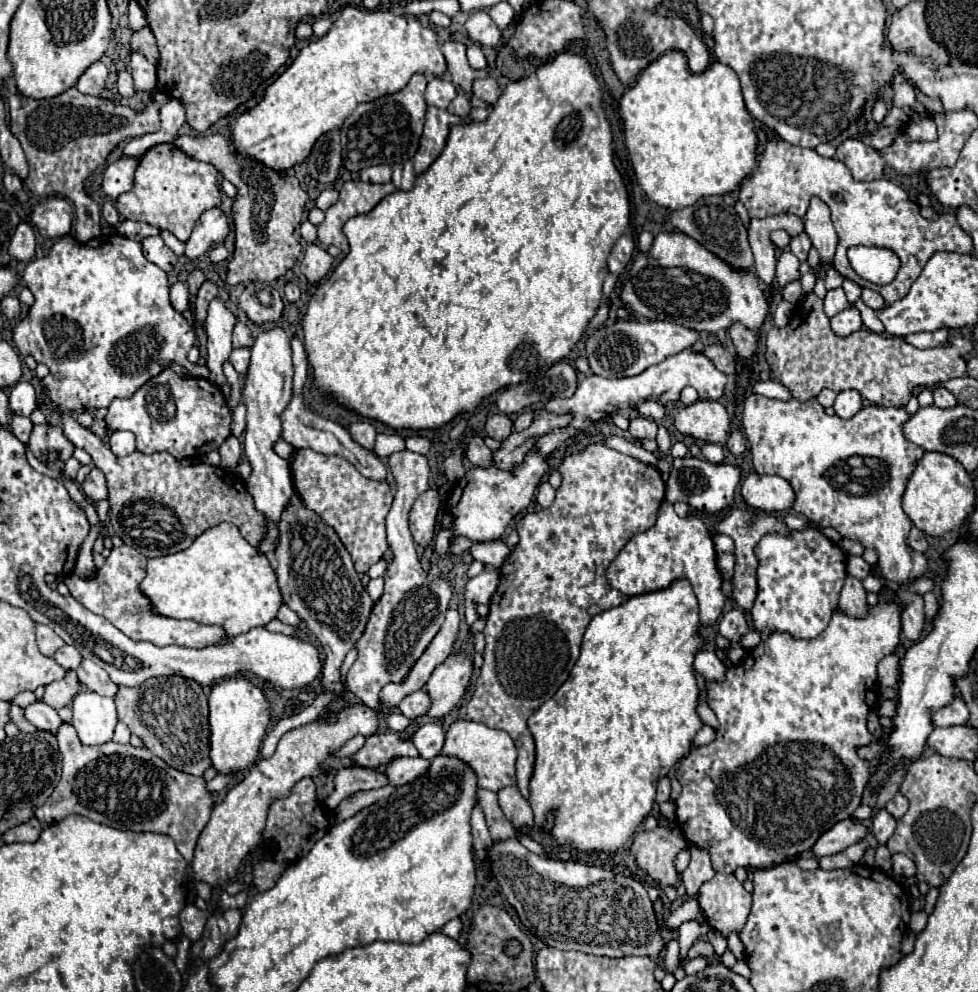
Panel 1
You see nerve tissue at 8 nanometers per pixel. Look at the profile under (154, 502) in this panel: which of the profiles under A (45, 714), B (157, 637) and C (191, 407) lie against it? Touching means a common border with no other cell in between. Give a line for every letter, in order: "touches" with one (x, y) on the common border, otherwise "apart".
A: apart
B: touches (136, 549)
C: touches (160, 451)

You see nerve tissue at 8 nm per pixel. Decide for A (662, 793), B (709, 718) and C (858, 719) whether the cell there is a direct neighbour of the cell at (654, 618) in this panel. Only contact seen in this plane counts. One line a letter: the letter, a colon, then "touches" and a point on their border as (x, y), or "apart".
A: touches (655, 787)
B: touches (699, 715)
C: touches (683, 757)

